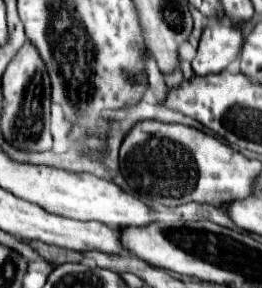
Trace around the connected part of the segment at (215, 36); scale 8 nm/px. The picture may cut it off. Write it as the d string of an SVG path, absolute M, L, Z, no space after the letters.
M227 17L209 19L207 29L199 41L197 55L193 59L195 75L219 73L237 57L241 49L241 29Z

